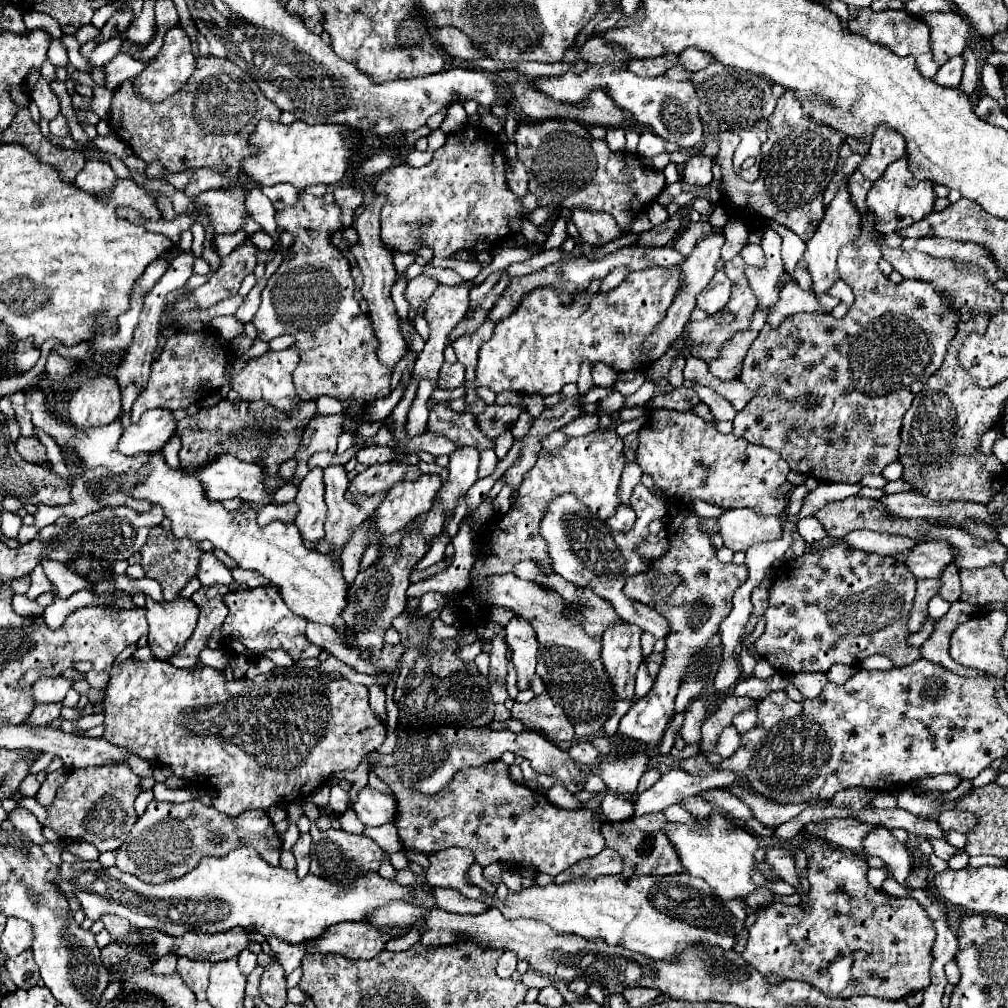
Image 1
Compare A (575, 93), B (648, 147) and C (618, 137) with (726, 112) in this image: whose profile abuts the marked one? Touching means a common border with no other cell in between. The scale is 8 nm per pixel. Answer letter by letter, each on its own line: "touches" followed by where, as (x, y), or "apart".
A: touches (698, 105)
B: apart
C: apart

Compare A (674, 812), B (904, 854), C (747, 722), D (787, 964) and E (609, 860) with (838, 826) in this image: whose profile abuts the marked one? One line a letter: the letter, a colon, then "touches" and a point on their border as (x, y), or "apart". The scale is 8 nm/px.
A: apart
B: touches (864, 839)
C: apart
D: touches (833, 845)
E: apart

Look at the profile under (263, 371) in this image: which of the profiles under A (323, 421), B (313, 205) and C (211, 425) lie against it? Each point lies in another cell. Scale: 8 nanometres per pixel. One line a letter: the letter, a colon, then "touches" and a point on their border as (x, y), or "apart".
A: apart
B: touches (294, 370)
C: touches (271, 403)

